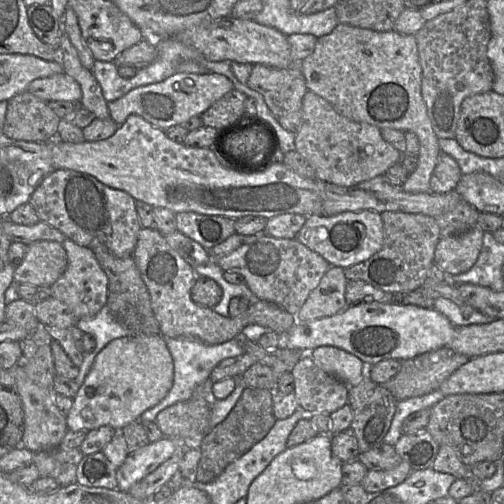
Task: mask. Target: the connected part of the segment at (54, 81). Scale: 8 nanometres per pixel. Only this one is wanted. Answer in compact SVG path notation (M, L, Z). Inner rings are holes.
M65 72L32 81L27 92L36 97L50 101L81 101L80 85Z

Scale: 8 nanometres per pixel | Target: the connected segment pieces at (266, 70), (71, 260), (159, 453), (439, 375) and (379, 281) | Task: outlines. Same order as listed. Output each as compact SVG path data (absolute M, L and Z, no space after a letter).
M255 64L246 85L263 96L284 129L296 133L301 123L302 101L308 91L298 66L279 69Z
M69 238L62 245L67 254L67 268L50 287L50 297L66 304L78 319L95 316L107 303L108 278L89 247L80 246Z
M163 437L129 453L116 471L117 489L128 492L135 483L152 473L183 445L182 440Z
M448 347L426 352L401 361L399 372L383 386L397 401L420 397L437 391L440 385L469 357Z
M384 211L383 245L367 260L344 269L347 280L361 280L389 293L410 292L419 289L428 278L434 264L434 253L440 239L436 218L424 214Z

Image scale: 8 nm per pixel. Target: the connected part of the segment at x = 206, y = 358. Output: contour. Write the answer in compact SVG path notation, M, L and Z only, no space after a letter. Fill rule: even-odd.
M163 337L174 363L173 385L167 396L157 405L144 411L140 417L142 421L155 421L159 412L178 402L191 399L194 392L207 380L210 379L212 370L224 359L243 355L244 347L239 339L232 339L222 344L205 344L199 340L187 337Z

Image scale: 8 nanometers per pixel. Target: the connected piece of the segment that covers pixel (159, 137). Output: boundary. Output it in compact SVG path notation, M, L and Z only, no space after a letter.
M130 115L109 138L96 142L48 141L56 169L68 169L95 177L101 183L130 194L135 200L152 207L167 208L176 213L196 212L204 215L224 216L237 219L243 216L262 216L269 219L286 213L304 216L320 215L322 199L319 181L300 176L280 161L266 171L242 174L223 166L209 148L193 148L169 139L164 130L154 127L142 117Z

